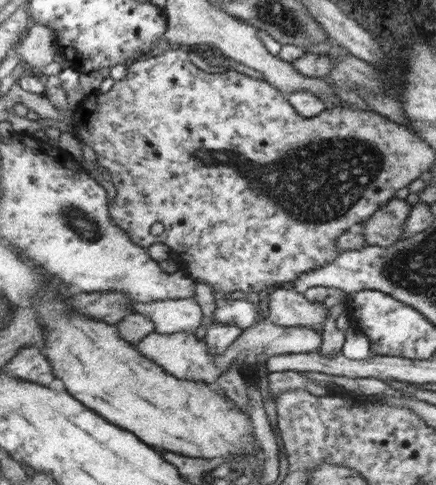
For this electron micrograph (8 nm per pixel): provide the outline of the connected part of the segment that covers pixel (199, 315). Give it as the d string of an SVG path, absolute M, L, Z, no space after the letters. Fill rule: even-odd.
M193 298L133 304L135 314L145 314L155 323L159 334L195 331L203 325L203 311Z

